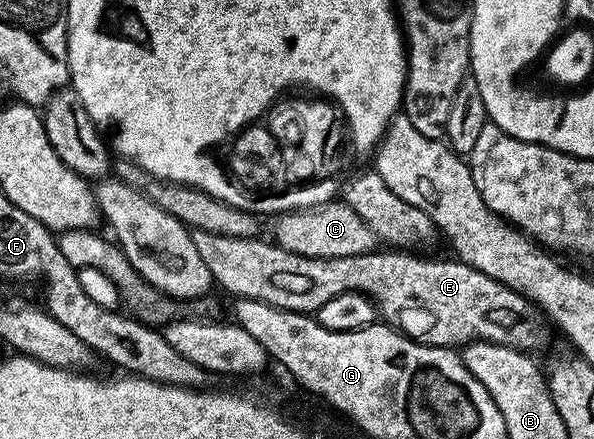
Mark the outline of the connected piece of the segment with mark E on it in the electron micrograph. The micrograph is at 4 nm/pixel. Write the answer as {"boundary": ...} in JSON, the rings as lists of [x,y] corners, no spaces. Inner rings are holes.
{"boundary":[[[202,230],[195,232],[193,236],[196,251],[200,251],[208,271],[214,276],[215,286],[223,285],[228,292],[234,293],[235,298],[263,301],[274,309],[286,310],[290,315],[310,315],[338,295],[361,293],[369,297],[386,323],[422,345],[455,348],[464,347],[472,341],[486,341],[530,353],[546,339],[546,329],[540,321],[539,310],[526,297],[457,259],[420,259],[411,252],[395,249],[375,249],[364,255],[320,259],[296,255],[269,240],[266,242],[255,238],[230,238],[228,235]]]}

